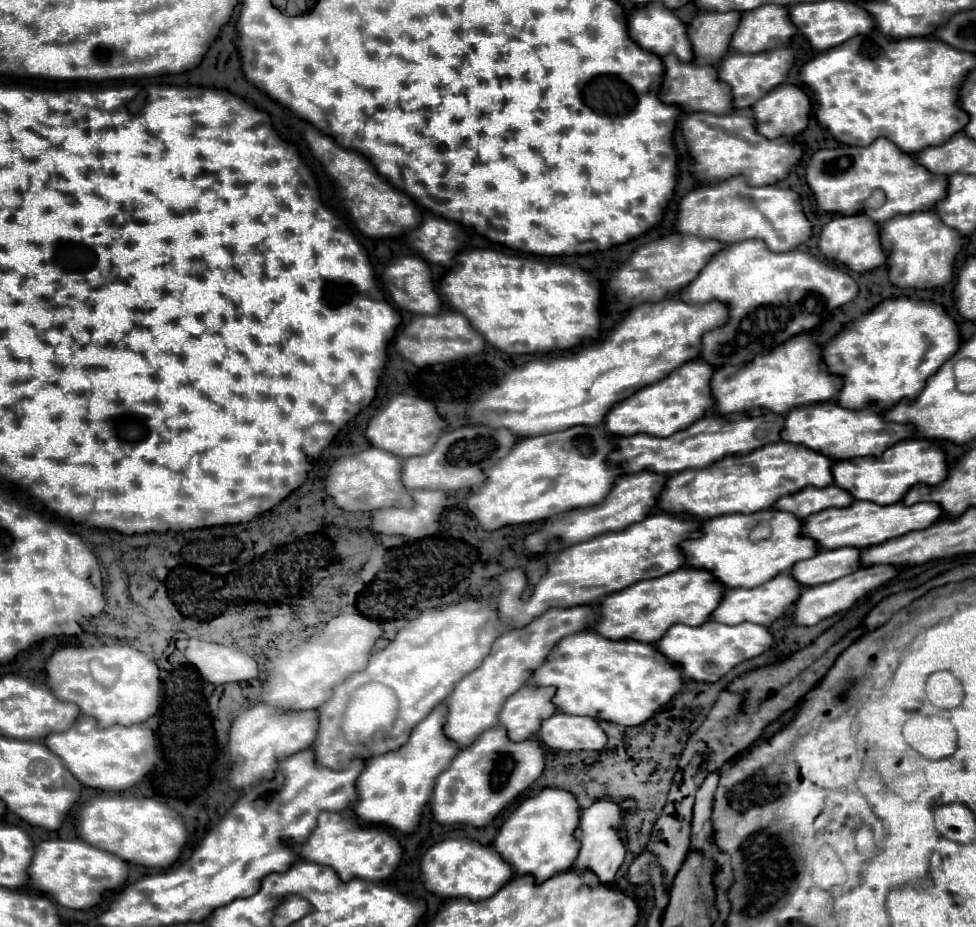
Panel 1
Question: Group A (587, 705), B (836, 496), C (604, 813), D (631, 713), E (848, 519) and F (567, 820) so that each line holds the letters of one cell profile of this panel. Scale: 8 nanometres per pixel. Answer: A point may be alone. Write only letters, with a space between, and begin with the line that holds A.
A D
B
C
E
F

